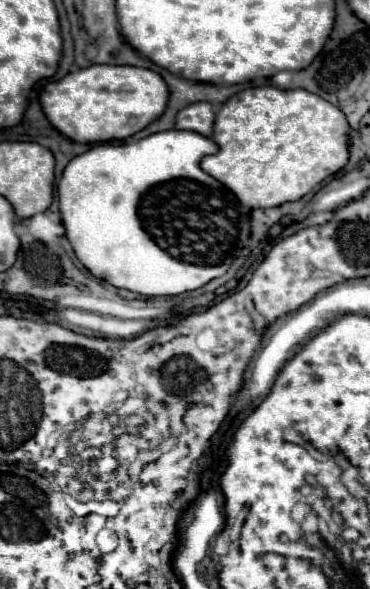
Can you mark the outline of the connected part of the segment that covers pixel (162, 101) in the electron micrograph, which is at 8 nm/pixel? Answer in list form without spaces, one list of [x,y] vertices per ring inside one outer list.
[[[89,66],[69,72],[57,82],[47,82],[39,94],[47,120],[69,140],[97,144],[125,140],[157,120],[167,106],[167,84],[147,68],[133,66]]]

